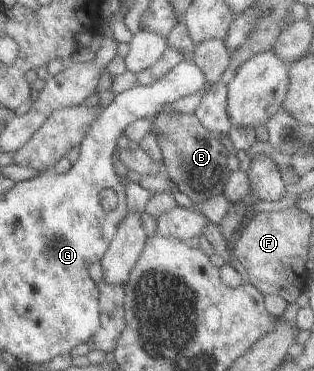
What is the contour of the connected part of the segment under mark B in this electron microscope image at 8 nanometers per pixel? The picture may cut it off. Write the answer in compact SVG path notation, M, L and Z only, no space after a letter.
M157 113L149 132L155 136L159 145L162 172L167 174L167 178L175 184L179 192L187 195L194 203L205 202L222 192L230 173L226 167L228 151L217 136L201 126L193 113Z

